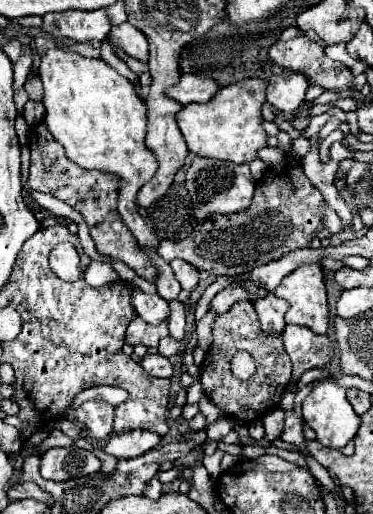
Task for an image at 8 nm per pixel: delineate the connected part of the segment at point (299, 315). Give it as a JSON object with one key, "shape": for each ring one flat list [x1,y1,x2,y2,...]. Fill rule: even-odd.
{"shape":[[302,264,290,272,280,286,272,290,274,296,288,300,290,308,286,312,288,324,306,326,316,334,326,334,328,330,328,304,322,268,318,264]]}

